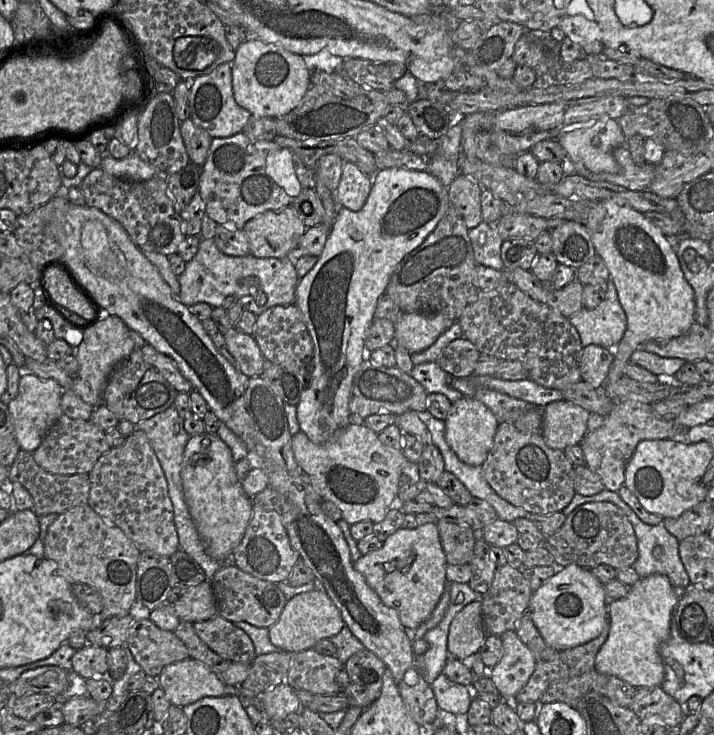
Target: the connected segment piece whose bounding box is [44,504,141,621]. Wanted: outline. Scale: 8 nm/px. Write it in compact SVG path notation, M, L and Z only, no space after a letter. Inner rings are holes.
M88 504L73 507L58 514L56 520L48 527L44 538L44 556L56 562L70 582L86 584L100 593L103 599L103 609L100 612L102 621L115 616L125 616L135 605L136 576L140 553L120 528L108 523Z

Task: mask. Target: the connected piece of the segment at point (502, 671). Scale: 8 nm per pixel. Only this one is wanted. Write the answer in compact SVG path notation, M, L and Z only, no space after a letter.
M507 631L501 636L503 656L488 674L495 687L508 699L527 684L536 666L532 652L521 641L515 631Z

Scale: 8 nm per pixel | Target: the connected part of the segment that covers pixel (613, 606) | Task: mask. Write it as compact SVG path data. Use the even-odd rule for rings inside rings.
M652 574L640 578L630 586L628 593L607 606L607 619L610 624L609 634L595 658L595 669L602 673L615 676L632 686L661 686L664 679L664 665L660 654L662 644L670 635L672 612L680 599L680 591L675 589L667 576Z

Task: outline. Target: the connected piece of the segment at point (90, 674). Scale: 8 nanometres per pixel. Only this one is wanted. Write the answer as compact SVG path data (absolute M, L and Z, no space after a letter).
M86 644L72 656L73 670L84 679L104 678L108 671L108 650Z

